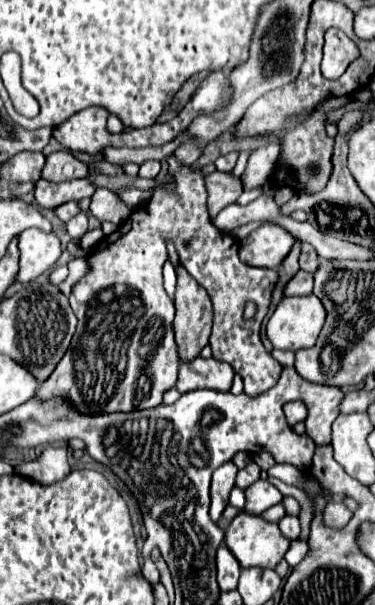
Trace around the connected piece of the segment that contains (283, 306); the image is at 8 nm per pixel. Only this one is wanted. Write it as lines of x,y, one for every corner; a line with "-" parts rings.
314,294
282,298
268,320
266,334
274,348
296,352
316,344
324,318
324,306

